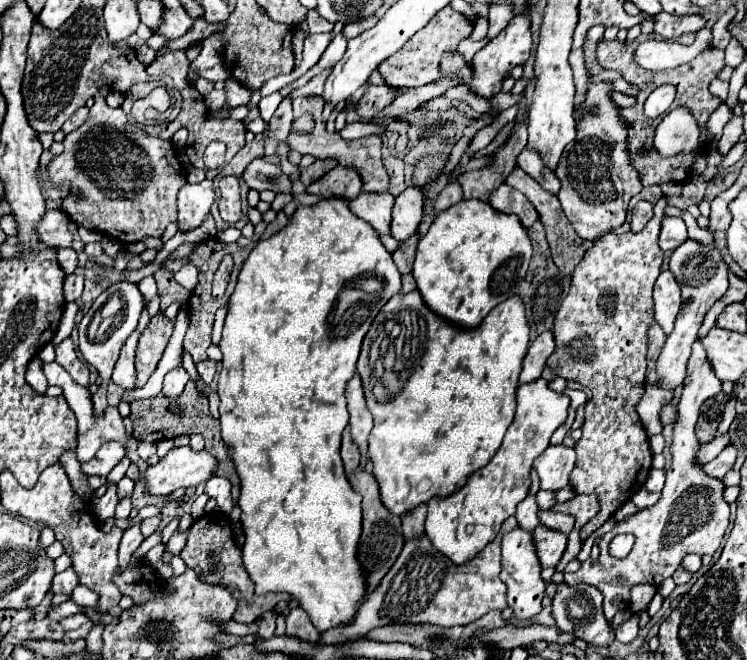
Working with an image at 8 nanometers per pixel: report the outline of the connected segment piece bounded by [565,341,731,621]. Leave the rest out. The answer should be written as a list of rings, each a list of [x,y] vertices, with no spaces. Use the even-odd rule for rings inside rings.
[[[695,341],[693,353],[687,363],[685,389],[677,405],[677,421],[673,427],[673,443],[671,443],[671,467],[667,469],[667,481],[665,481],[661,499],[653,507],[647,507],[629,515],[621,523],[617,523],[613,531],[605,533],[599,541],[601,555],[597,561],[587,559],[583,561],[579,571],[565,573],[567,585],[589,583],[589,585],[595,585],[603,593],[605,597],[603,611],[605,611],[607,621],[611,621],[617,611],[629,607],[631,587],[639,583],[659,585],[663,579],[675,573],[675,569],[679,567],[681,559],[687,553],[711,557],[723,541],[723,535],[729,525],[729,513],[731,513],[729,503],[723,499],[725,485],[721,479],[713,479],[707,473],[701,473],[703,465],[697,463],[697,451],[701,449],[701,443],[697,441],[697,435],[695,435],[695,423],[697,423],[701,405],[709,397],[717,395],[719,391],[721,391],[721,381],[713,373],[703,345]],[[619,533],[635,535],[635,545],[631,553],[623,559],[609,555],[609,543]]]

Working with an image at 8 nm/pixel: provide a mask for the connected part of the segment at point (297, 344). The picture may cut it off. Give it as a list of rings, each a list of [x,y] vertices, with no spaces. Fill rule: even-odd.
[[[319,199],[319,203],[309,205],[309,207],[299,205],[297,211],[291,215],[289,223],[279,233],[271,235],[265,241],[259,241],[253,247],[253,251],[249,253],[249,257],[245,259],[239,271],[235,291],[229,297],[223,337],[219,343],[223,351],[223,361],[221,361],[223,367],[219,373],[219,397],[221,397],[219,413],[221,413],[221,437],[231,447],[231,459],[241,477],[241,497],[237,505],[243,511],[241,513],[241,523],[245,531],[243,565],[255,583],[257,595],[269,593],[269,591],[275,591],[275,593],[287,591],[309,613],[313,625],[319,631],[327,631],[341,623],[349,623],[365,595],[365,577],[355,557],[359,535],[361,535],[361,497],[351,489],[345,477],[345,471],[343,471],[343,461],[339,457],[341,433],[349,419],[347,403],[345,403],[345,387],[347,387],[347,381],[355,375],[355,363],[359,357],[361,341],[369,325],[377,317],[379,309],[399,291],[401,291],[401,273],[393,261],[393,255],[383,247],[379,233],[367,221],[361,221],[357,215],[351,213],[349,201]]]

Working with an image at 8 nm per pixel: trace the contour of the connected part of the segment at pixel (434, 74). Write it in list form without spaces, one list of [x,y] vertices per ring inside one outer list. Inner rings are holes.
[[[447,5],[429,21],[429,25],[425,25],[425,29],[415,33],[395,55],[391,55],[387,61],[383,61],[379,65],[379,73],[393,87],[419,87],[425,83],[433,83],[441,77],[439,75],[441,55],[445,51],[455,51],[459,41],[469,37],[471,31],[473,31],[473,23],[465,15],[457,13],[453,7]]]

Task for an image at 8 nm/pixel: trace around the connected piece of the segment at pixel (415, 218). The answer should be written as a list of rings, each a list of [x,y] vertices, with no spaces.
[[[407,187],[397,199],[393,207],[393,223],[391,233],[395,239],[405,241],[417,233],[417,227],[423,217],[423,195],[417,187]]]

